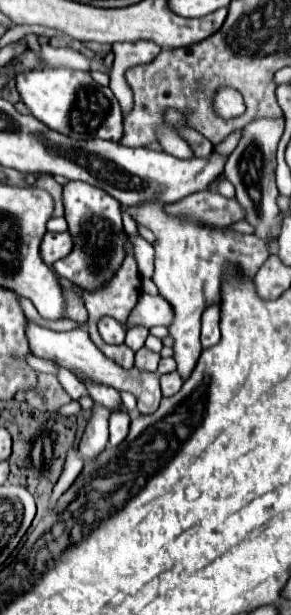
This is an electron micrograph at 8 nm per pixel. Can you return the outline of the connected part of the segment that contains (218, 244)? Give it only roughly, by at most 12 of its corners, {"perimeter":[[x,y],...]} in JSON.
{"perimeter":[[126,209],[156,235],[152,281],[186,381],[200,359],[200,315],[220,301],[226,265],[250,277],[268,259],[256,235]]}

